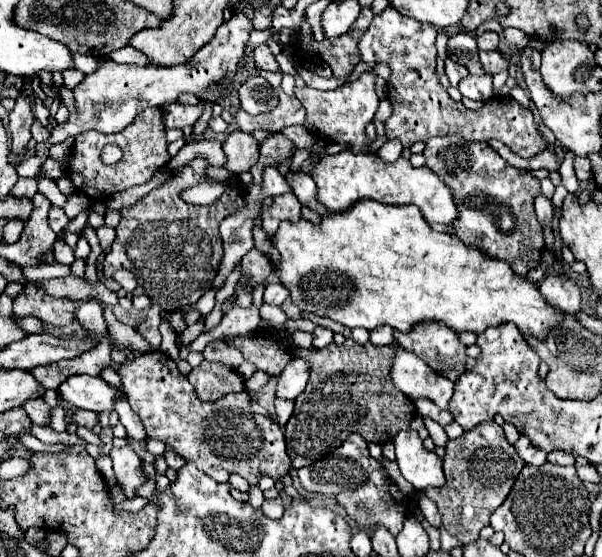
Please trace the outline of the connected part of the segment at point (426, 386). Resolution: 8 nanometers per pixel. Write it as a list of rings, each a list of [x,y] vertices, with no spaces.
[[[397,348],[391,368],[393,384],[411,400],[427,398],[441,410],[449,410],[449,400],[453,396],[453,382],[429,368],[421,358]]]

